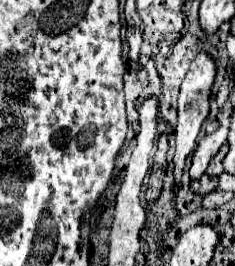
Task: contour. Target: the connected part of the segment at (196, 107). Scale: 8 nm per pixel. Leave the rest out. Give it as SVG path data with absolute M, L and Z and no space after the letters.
M198 53L198 57L192 61L188 75L182 81L180 95L178 95L178 125L176 125L176 153L174 153L174 187L180 185L182 169L186 163L186 157L196 149L196 139L200 133L200 127L204 119L208 117L208 101L210 101L210 89L214 83L216 65L208 53Z

